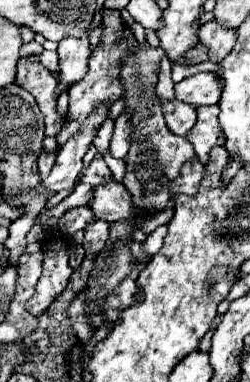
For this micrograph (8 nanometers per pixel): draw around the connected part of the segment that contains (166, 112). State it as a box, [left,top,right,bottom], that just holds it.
[161,99,197,135]

